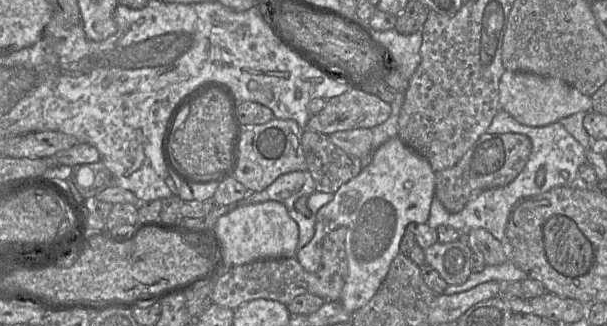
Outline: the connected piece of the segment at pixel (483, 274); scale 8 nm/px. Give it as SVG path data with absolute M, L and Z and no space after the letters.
M508 260L501 265L486 265L481 272L472 273L462 285L447 286L444 294L453 295L469 291L470 289L488 281L497 281L504 285L524 281L528 278L529 277L526 273L519 269L511 260Z

